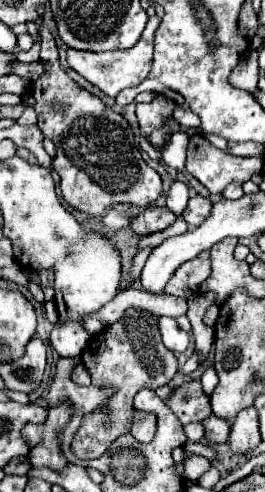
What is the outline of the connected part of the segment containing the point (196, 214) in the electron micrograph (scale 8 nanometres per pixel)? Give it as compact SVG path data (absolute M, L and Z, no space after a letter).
M195 195L187 203L187 207L183 211L183 219L187 221L189 227L197 227L203 223L203 219L207 219L207 215L211 215L211 207L213 207L213 203L207 197Z

